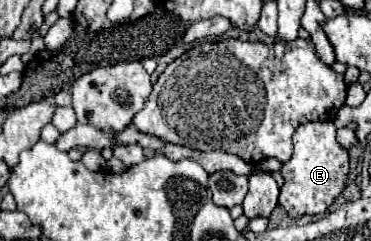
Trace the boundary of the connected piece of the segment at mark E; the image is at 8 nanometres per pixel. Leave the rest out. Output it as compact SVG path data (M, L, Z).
M332 121L304 123L294 131L294 151L292 159L282 163L284 185L280 189L278 205L290 217L318 215L326 213L336 197L342 195L350 171L348 151L336 141L336 127Z

